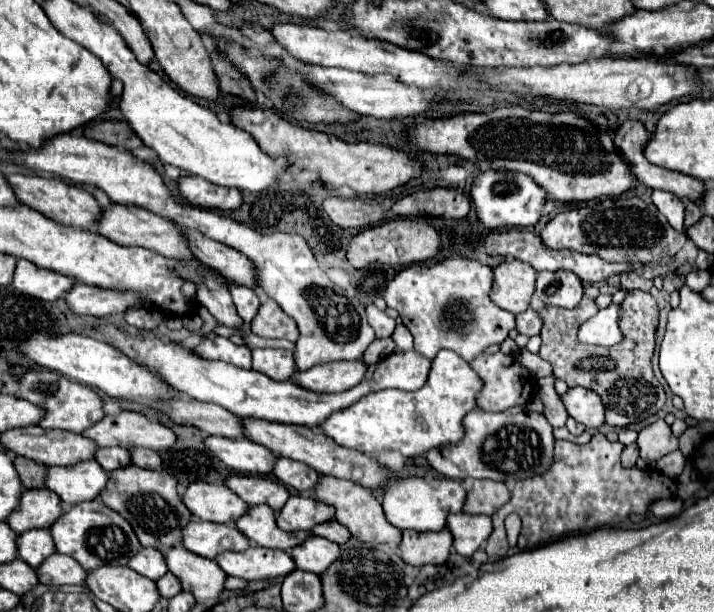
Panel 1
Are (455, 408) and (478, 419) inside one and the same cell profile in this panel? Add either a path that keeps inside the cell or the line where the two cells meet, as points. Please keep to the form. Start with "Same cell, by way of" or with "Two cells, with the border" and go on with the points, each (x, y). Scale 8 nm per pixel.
Two cells, with the border (442, 446), (453, 445), (453, 443), (461, 441), (464, 437), (462, 420), (466, 417), (466, 414), (470, 413), (470, 410), (477, 407)

